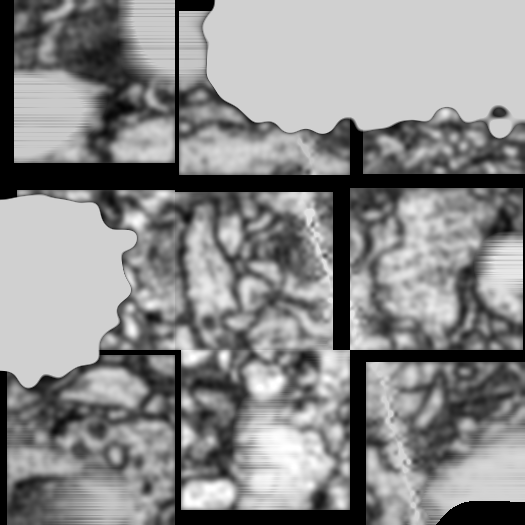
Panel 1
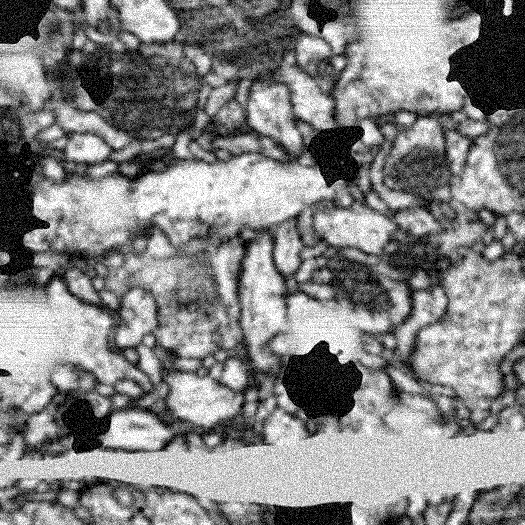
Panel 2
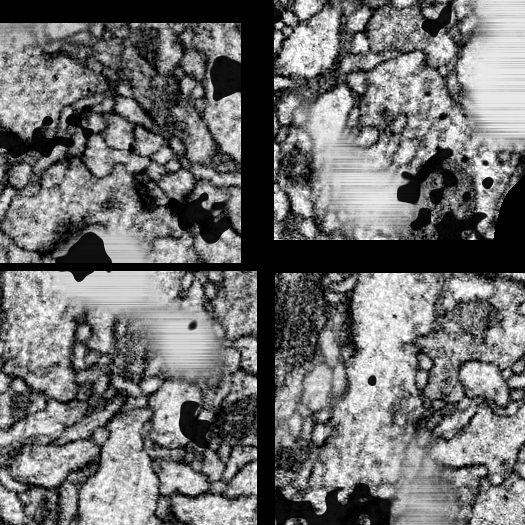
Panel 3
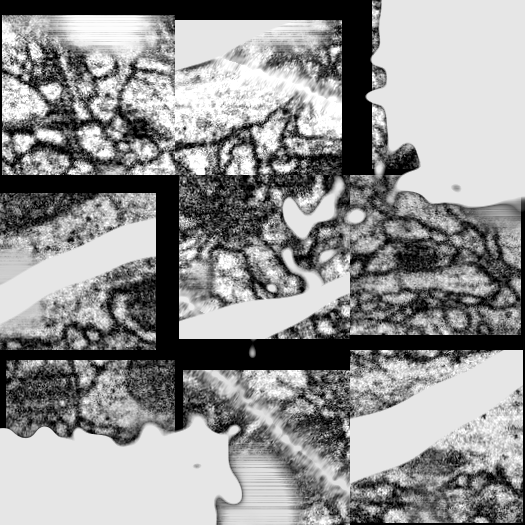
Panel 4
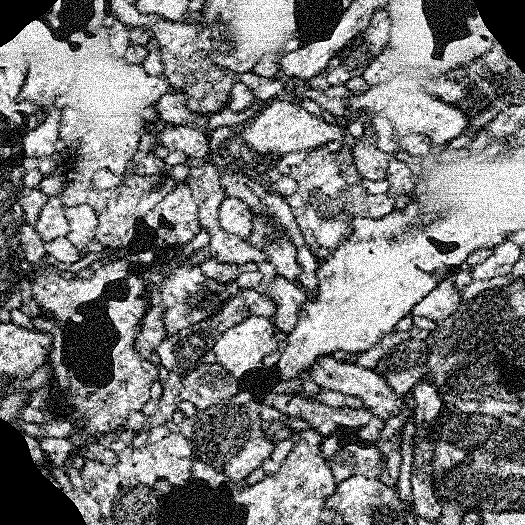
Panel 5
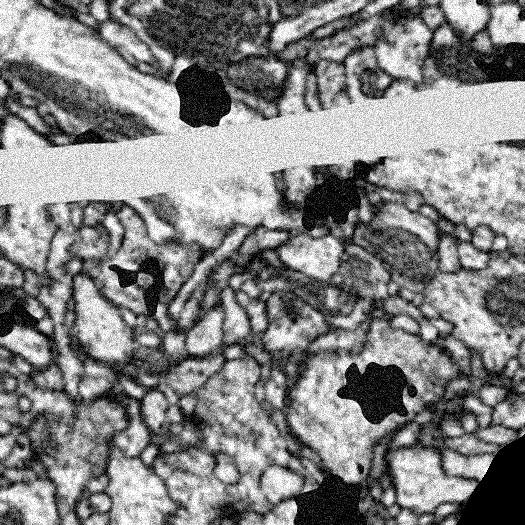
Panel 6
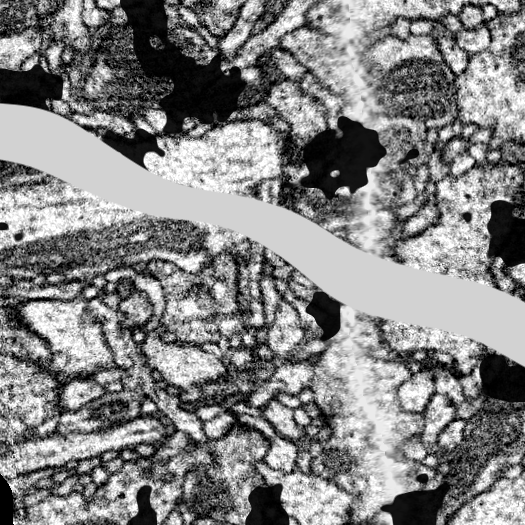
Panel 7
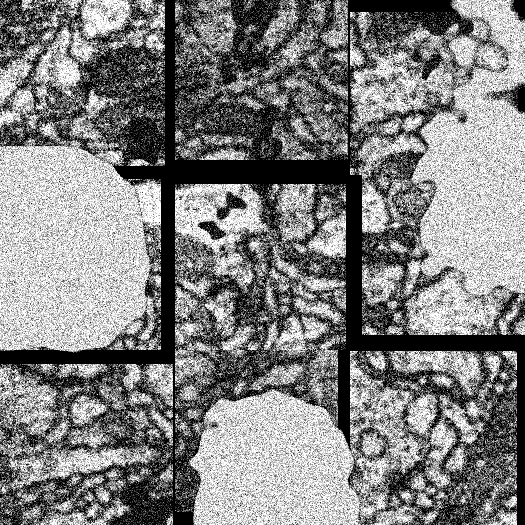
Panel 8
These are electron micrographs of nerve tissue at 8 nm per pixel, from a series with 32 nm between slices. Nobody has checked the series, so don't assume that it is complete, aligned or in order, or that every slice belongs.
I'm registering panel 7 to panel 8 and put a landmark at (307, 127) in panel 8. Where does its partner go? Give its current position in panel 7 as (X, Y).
(317, 83)

